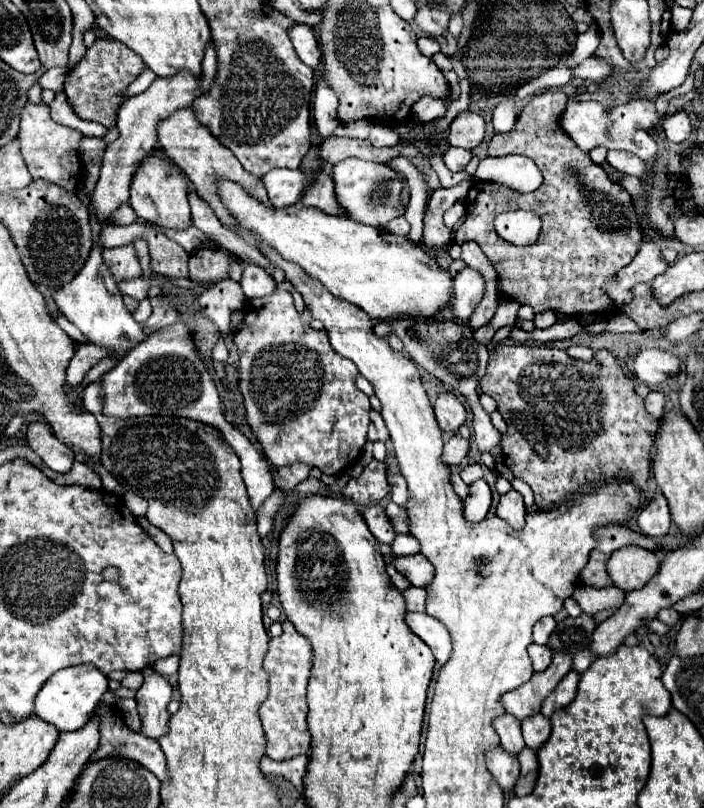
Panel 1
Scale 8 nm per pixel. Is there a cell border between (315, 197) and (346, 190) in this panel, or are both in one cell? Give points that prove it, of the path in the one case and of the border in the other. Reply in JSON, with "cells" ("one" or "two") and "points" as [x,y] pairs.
{"cells":"two","points":[[332,176],[335,184],[335,193],[337,201],[339,201],[339,205],[343,207],[343,209],[349,214],[349,218]]}

